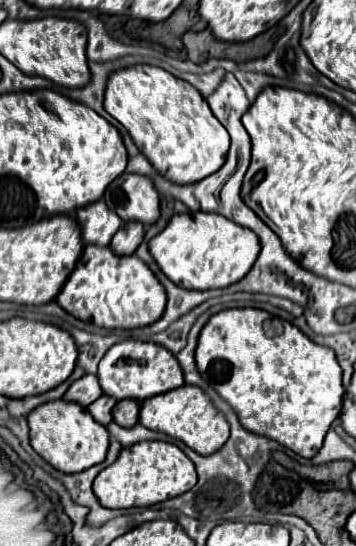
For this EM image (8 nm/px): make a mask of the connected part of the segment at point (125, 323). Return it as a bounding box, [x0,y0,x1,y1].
[56,245,166,329]

